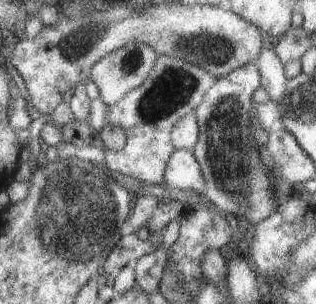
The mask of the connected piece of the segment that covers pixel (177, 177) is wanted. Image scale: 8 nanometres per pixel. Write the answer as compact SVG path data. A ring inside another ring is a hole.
M193 149L175 151L168 160L165 184L182 190L190 189L198 196L202 193L205 177Z

